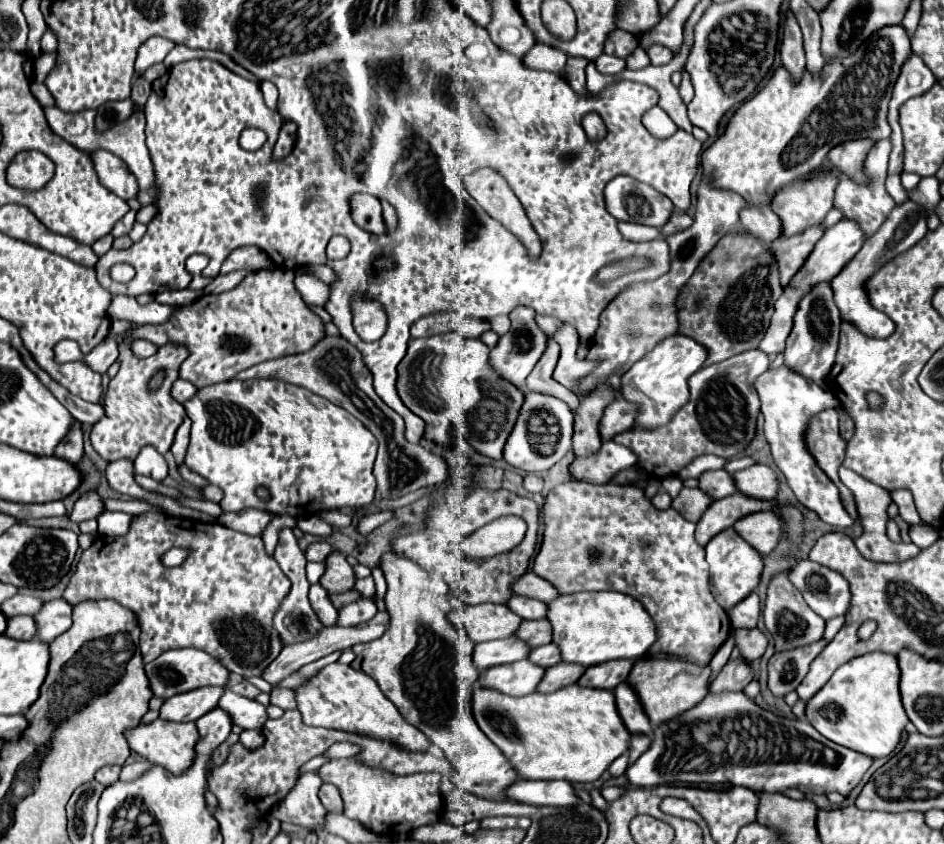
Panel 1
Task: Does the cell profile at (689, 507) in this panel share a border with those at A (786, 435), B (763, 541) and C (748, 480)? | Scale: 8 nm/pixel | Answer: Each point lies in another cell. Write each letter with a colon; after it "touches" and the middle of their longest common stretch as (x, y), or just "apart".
A: apart
B: apart
C: apart

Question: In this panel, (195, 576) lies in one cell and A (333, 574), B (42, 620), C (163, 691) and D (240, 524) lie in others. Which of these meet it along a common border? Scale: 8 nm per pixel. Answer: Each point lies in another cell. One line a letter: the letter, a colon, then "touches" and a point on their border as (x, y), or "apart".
A: apart
B: touches (67, 601)
C: touches (194, 648)
D: touches (235, 530)

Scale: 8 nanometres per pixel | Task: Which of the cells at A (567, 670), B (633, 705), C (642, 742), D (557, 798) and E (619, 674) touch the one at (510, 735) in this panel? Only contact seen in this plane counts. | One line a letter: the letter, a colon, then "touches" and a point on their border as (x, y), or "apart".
A: touches (555, 690)
B: touches (619, 715)
C: touches (628, 743)
D: touches (546, 779)
E: touches (594, 688)

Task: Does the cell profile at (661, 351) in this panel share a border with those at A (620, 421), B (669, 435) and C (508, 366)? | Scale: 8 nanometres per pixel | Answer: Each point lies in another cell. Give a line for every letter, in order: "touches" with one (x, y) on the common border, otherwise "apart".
A: touches (632, 404)
B: touches (676, 411)
C: apart

